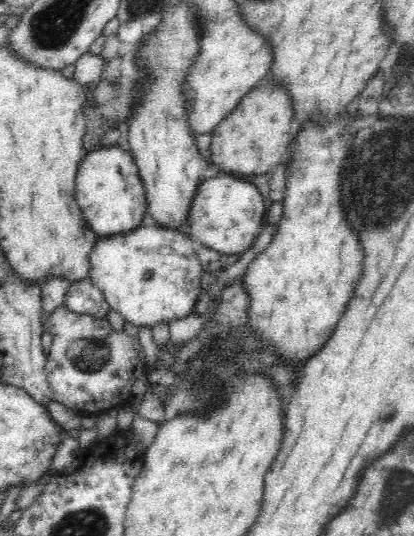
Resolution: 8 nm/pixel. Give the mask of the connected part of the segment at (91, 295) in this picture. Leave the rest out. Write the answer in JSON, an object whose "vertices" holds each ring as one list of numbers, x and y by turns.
{"vertices":[[89,277,73,281,66,290,63,306,74,313,105,318,111,309,100,288,94,286]]}

